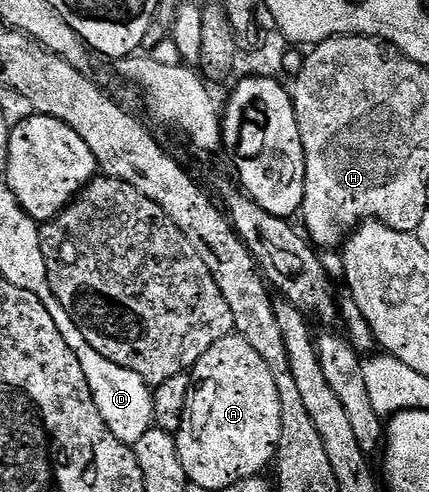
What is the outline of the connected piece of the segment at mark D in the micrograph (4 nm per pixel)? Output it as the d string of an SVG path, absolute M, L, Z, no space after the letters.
M80 336L70 337L69 346L75 352L75 356L83 368L83 376L87 376L91 396L95 400L95 404L99 408L99 416L103 416L107 428L111 428L111 432L115 432L115 436L119 436L119 440L124 442L135 444L139 440L143 440L145 433L154 429L155 426L153 390L145 383L143 376L139 376L127 368L119 368L119 364L111 364L111 360L99 356L99 352L95 352L95 348L91 348L91 344L87 344L87 340L83 340Z

